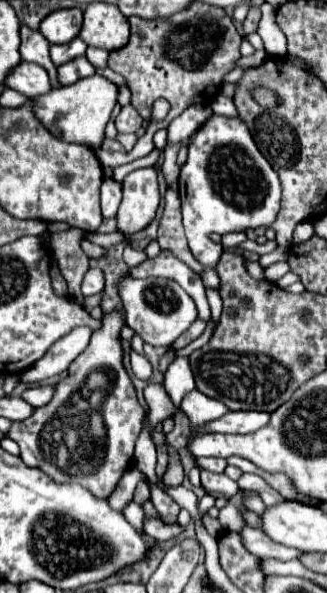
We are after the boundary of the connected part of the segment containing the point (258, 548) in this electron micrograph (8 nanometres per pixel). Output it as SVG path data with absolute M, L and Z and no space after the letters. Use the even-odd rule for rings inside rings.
M245 527L241 531L241 537L243 537L243 545L247 547L247 551L251 551L253 555L257 555L261 559L273 557L279 561L291 561L291 559L299 559L303 555L303 551L299 551L295 547L285 547L285 545L271 541L261 529Z

